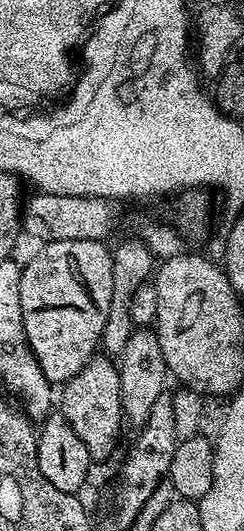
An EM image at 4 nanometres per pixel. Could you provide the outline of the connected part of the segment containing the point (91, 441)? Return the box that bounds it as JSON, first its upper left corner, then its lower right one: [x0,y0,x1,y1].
[60,354,124,458]

